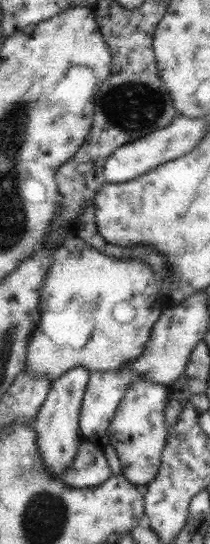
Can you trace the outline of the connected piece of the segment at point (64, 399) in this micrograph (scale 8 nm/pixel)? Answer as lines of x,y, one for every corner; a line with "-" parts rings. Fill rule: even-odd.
75,367
51,382
49,393
33,422
33,428
37,432
38,452
46,471
59,480
63,479
66,469
72,466
78,450
80,409
90,373
91,370

